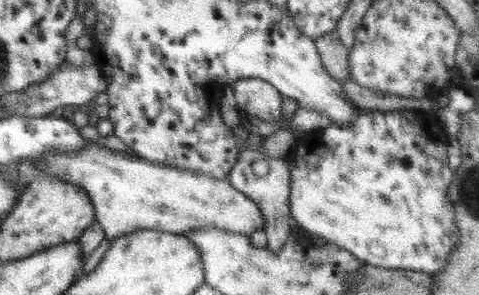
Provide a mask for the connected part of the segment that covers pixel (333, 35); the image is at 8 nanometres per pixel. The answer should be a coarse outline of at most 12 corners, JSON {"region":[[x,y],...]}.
{"region":[[335,30],[317,37],[315,46],[330,77],[351,78],[350,49]]}

